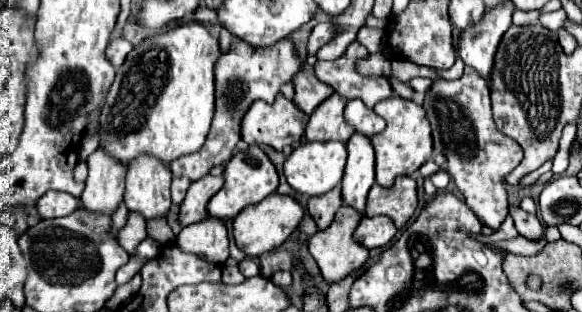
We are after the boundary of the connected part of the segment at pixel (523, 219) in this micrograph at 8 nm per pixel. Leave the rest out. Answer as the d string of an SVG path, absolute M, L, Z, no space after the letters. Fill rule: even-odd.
M509 207L509 213L511 213L511 217L515 221L515 229L519 231L521 237L531 239L531 241L545 239L545 229L535 215L529 215L519 207Z

